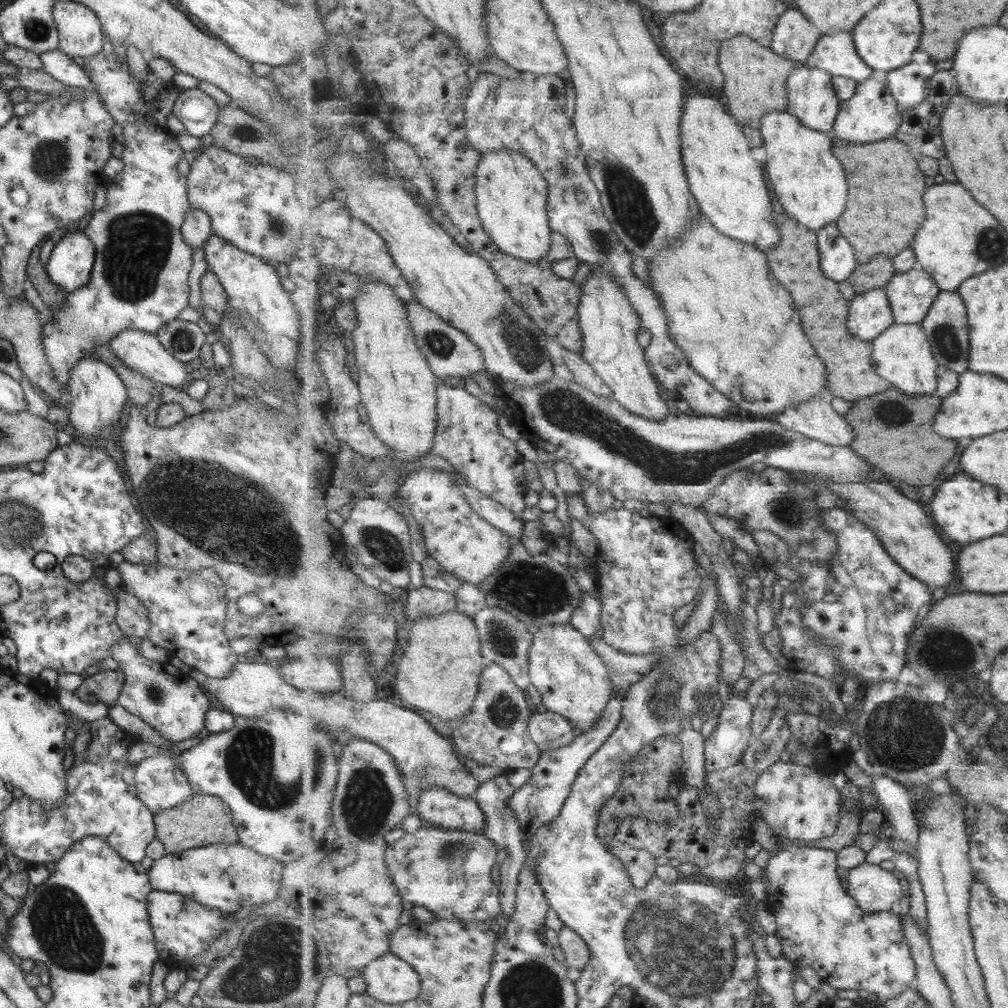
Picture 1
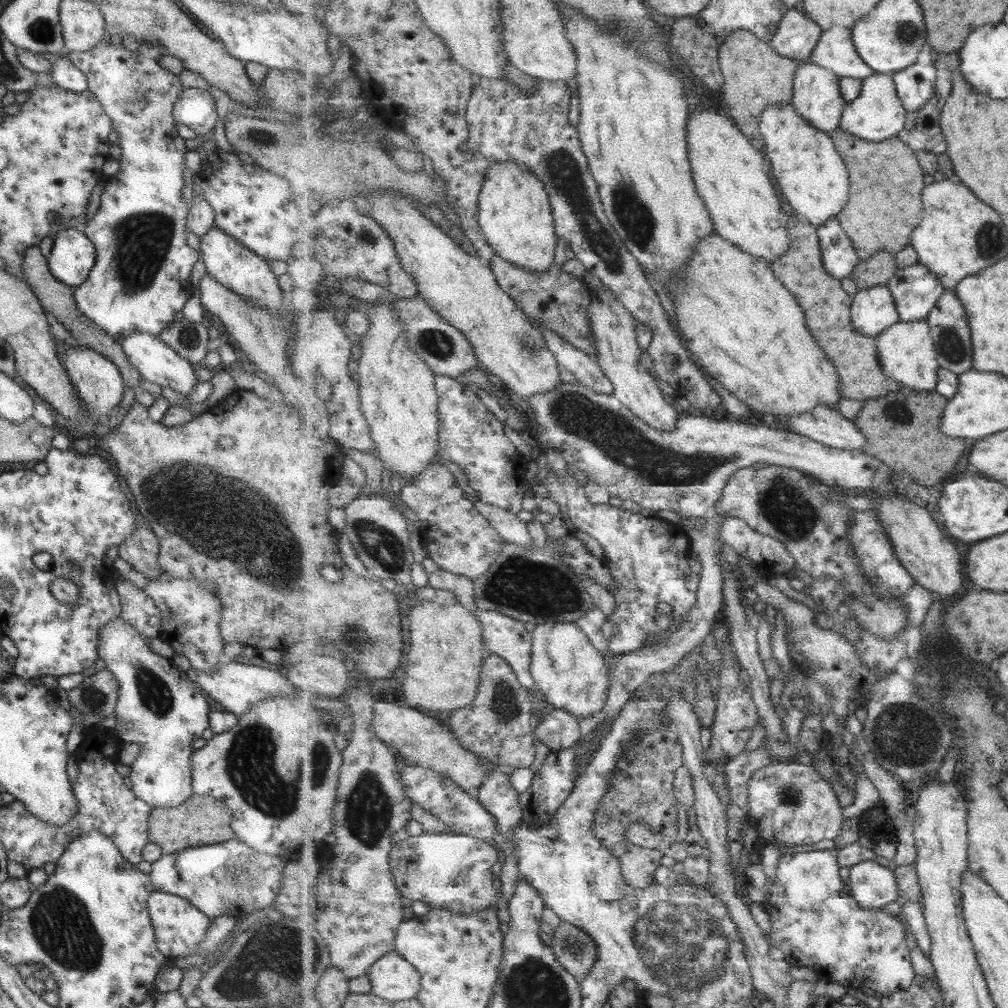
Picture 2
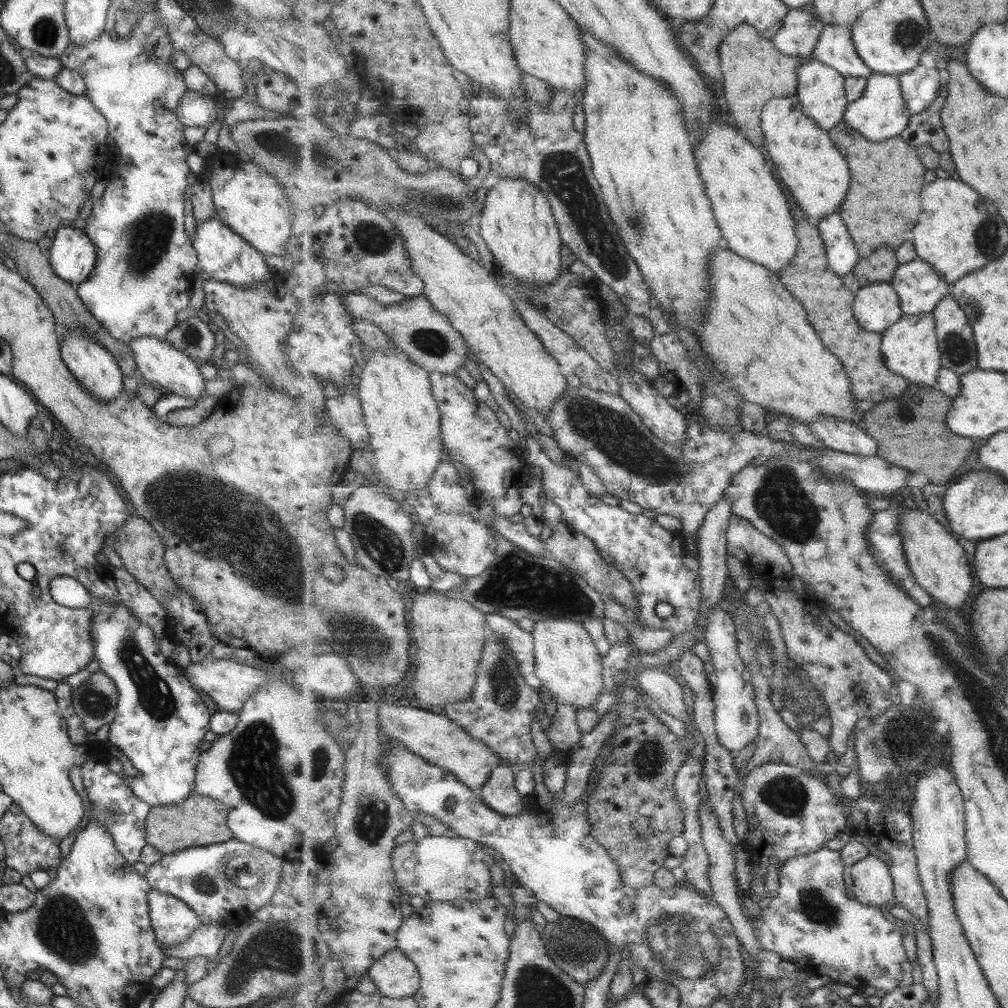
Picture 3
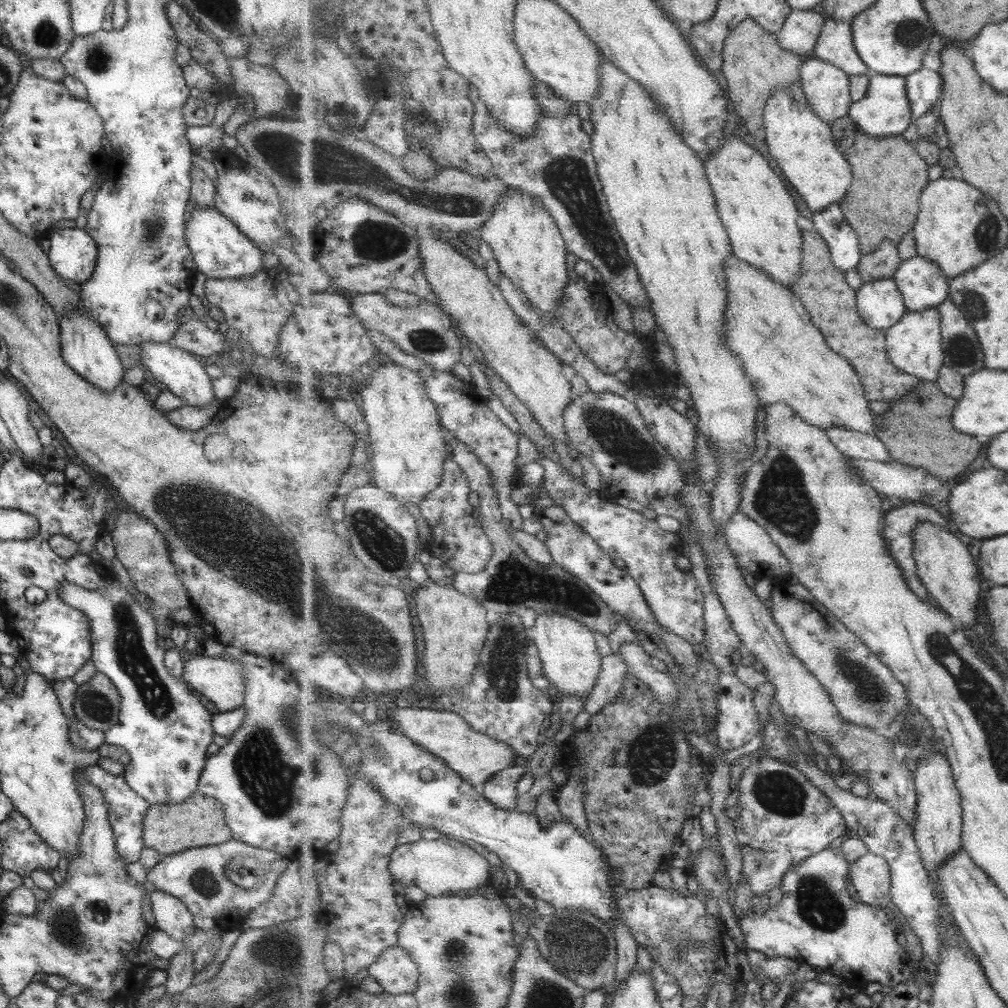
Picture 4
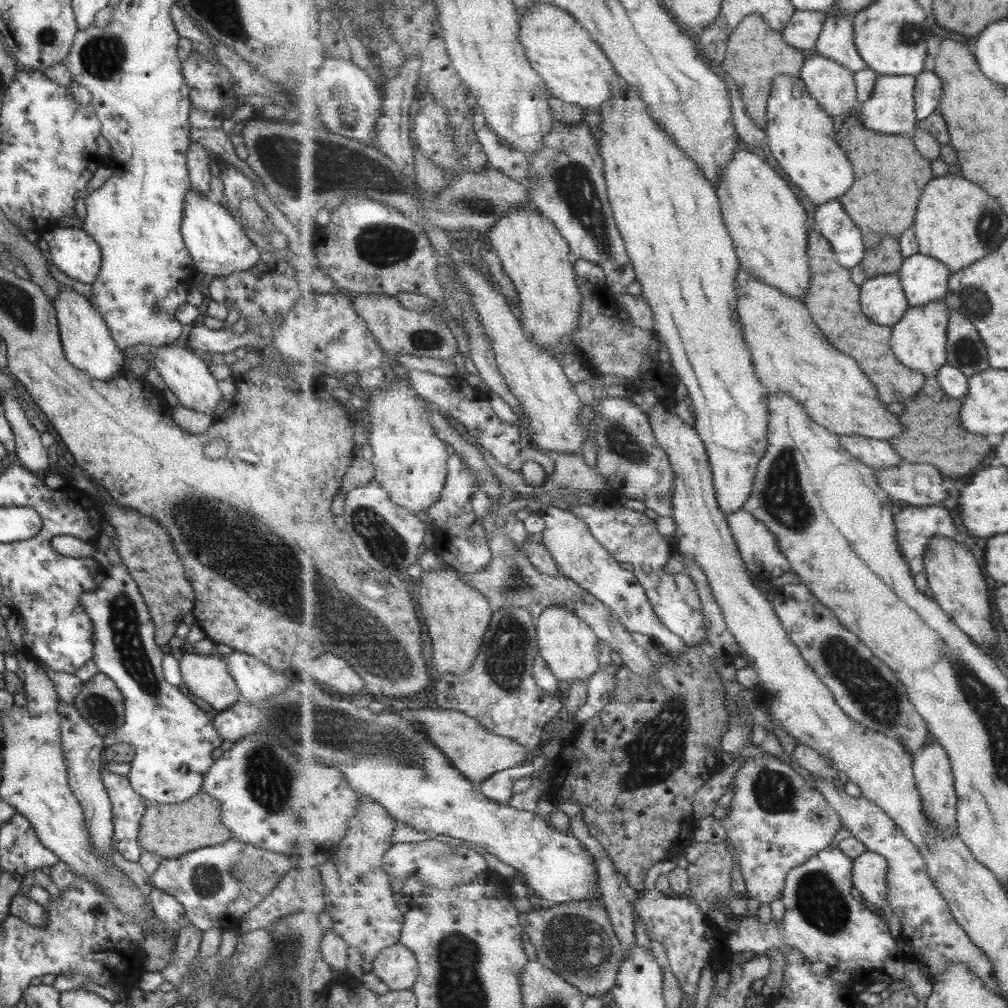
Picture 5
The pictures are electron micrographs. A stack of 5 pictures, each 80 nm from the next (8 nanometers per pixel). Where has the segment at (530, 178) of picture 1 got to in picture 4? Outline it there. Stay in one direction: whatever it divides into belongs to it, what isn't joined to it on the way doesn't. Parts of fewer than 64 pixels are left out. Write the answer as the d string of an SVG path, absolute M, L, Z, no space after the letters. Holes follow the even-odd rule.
M519 189L505 193L492 214L478 231L479 237L492 249L502 274L523 289L533 308L543 314L545 324L561 328L559 308L571 271L568 269L568 245L556 220L536 196Z

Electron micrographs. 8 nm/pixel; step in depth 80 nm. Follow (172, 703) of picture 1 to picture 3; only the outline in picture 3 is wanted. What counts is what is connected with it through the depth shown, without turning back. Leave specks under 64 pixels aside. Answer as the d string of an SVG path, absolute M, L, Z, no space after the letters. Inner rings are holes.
M58 576L55 577L51 582L49 582L49 592L51 600L54 600L55 604L61 605L65 608L86 608L89 609L94 616L92 616L91 625L91 640L93 641L93 658L101 672L105 673L114 683L117 689L117 702L116 711L114 719L109 723L110 729L108 732L108 738L106 740L107 744L111 746L116 746L122 754L124 754L131 762L131 766L137 770L137 774L140 776L129 776L121 779L121 782L128 788L137 799L142 800L143 803L149 804L149 807L166 806L166 805L177 805L183 803L194 791L194 780L195 780L195 763L197 762L197 757L201 750L198 749L198 744L203 740L203 735L209 731L209 712L207 707L197 690L192 687L192 684L182 675L181 669L172 664L165 656L161 655L159 652L159 647L157 642L154 640L151 629L142 622L139 622L136 618L130 615L126 606L120 603L118 598L116 600L99 600L98 598L93 598L87 591L83 590L83 587L79 585L75 580L68 576Z

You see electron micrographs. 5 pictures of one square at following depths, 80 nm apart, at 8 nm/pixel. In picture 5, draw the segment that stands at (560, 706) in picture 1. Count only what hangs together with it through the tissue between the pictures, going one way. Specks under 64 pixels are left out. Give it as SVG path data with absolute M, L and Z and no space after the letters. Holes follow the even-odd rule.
M549 606L542 611L536 620L540 644L540 656L546 660L552 674L568 688L574 682L592 678L601 669L600 638L593 629L575 611L564 606Z

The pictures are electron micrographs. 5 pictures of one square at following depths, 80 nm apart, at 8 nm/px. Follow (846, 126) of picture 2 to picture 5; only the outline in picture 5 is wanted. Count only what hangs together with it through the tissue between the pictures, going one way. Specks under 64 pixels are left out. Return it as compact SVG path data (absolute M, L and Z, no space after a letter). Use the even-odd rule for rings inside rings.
M879 74L870 100L862 102L860 117L863 124L883 134L911 134L919 122L916 115L916 75L891 76Z

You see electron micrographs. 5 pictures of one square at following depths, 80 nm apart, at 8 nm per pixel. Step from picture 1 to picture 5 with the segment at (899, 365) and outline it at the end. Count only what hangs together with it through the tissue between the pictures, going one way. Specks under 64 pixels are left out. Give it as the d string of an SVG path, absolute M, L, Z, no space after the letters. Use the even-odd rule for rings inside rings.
M947 301L929 302L923 307L911 307L903 316L903 319L893 327L893 340L891 348L897 355L897 359L903 365L927 375L927 378L935 380L937 372L948 364L948 326L951 320L951 308Z

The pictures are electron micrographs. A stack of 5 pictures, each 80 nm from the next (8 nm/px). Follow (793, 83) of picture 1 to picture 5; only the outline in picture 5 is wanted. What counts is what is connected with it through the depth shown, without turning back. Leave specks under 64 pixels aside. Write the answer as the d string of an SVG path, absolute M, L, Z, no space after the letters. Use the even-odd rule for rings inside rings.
M815 55L800 72L811 97L833 117L847 115L859 104L854 73L827 56Z

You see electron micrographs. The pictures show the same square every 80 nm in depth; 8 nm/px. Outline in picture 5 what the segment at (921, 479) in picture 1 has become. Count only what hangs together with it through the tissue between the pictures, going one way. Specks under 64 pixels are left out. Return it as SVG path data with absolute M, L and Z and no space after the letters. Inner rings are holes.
M929 379L915 399L903 405L905 410L900 415L900 421L907 430L889 442L905 461L935 465L944 476L953 477L975 470L987 458L987 454L994 450L993 437L974 434L965 429L960 420L960 410L964 405L962 399L949 396L936 380Z

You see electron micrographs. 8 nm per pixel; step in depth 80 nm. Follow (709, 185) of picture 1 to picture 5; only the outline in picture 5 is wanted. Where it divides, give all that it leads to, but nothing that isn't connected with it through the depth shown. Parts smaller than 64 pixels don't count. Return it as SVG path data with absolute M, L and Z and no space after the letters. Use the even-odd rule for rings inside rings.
M745 146L736 150L734 157L722 170L716 193L720 199L725 224L728 225L729 234L736 244L736 253L742 266L749 269L755 276L761 276L761 280L769 280L769 284L773 284L775 288L789 292L789 296L805 300L808 288L812 283L812 268L808 255L811 231L807 230L807 226L805 226L807 212L805 212L803 204L799 203L799 198L791 190L791 186L779 176L777 170L773 170L761 158L759 151Z

